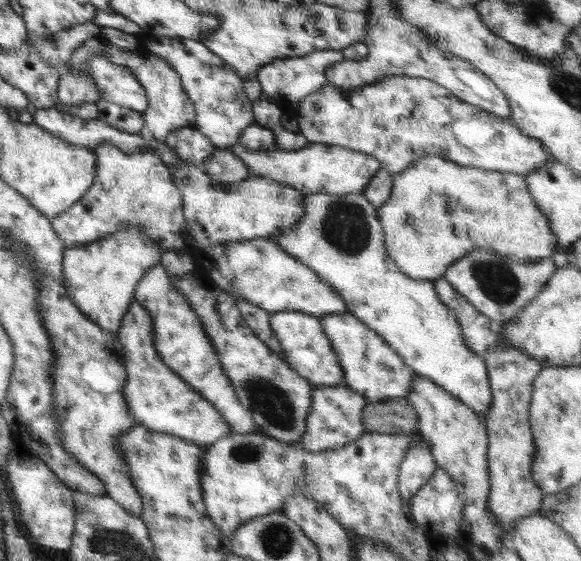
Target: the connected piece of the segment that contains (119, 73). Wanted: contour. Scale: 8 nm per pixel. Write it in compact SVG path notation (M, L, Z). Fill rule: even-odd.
M91 54L87 58L85 73L91 75L97 87L99 102L109 101L139 113L147 109L148 97L145 88L139 84L131 68L117 65L99 54Z

